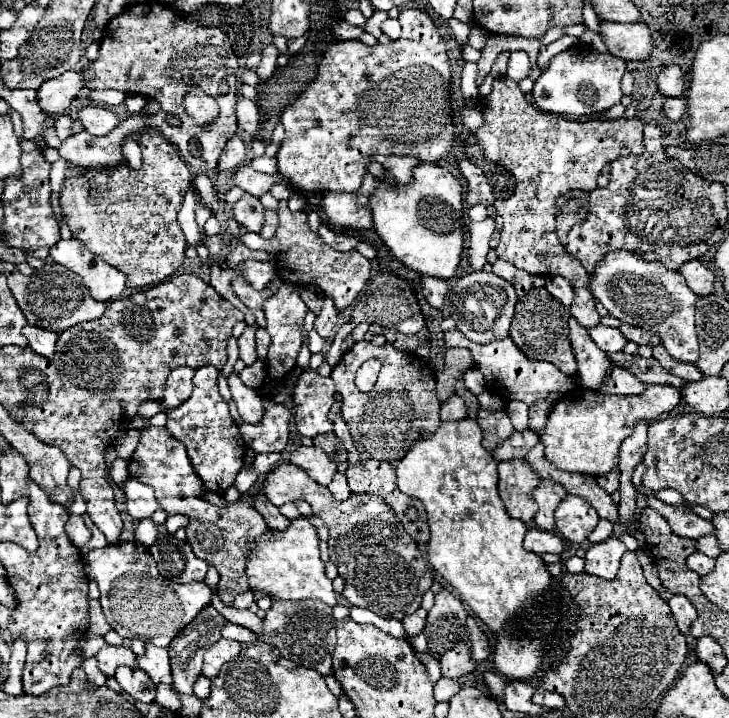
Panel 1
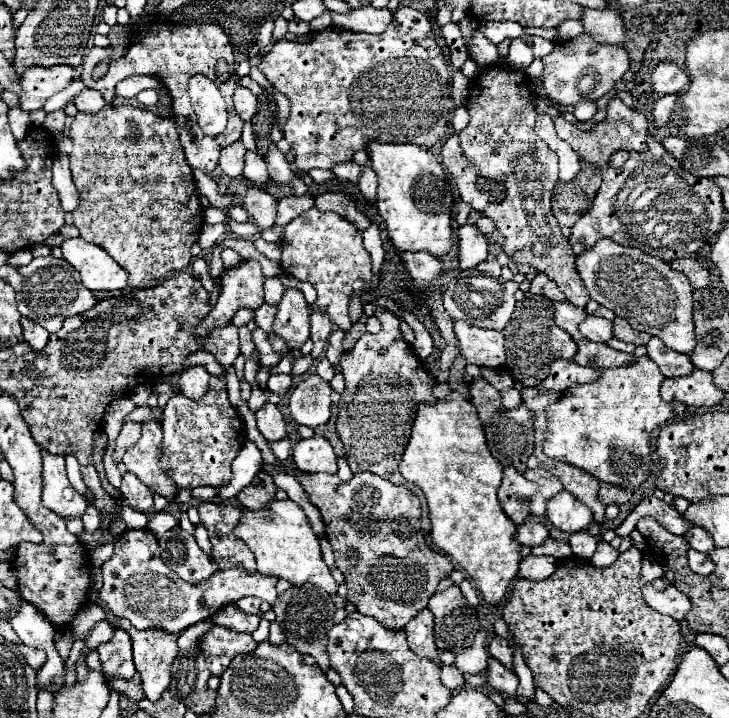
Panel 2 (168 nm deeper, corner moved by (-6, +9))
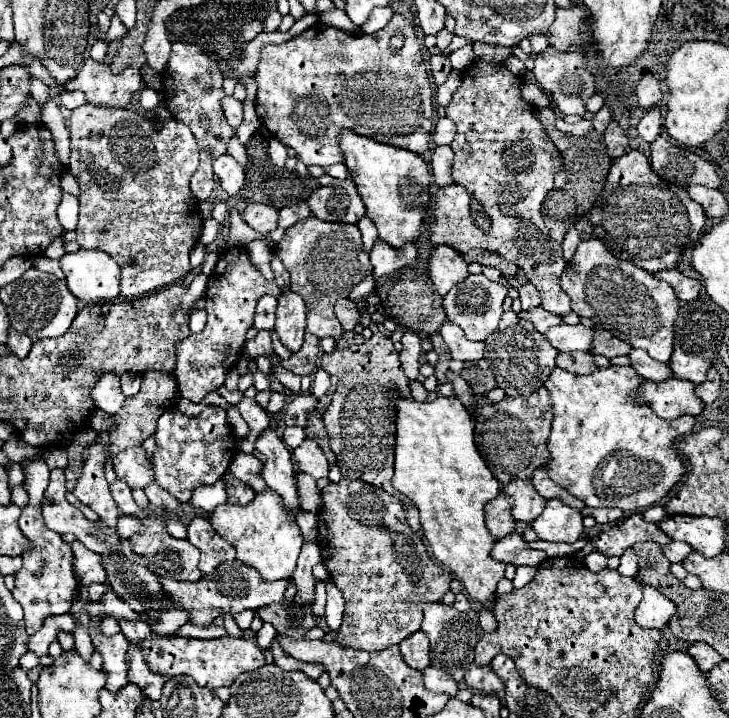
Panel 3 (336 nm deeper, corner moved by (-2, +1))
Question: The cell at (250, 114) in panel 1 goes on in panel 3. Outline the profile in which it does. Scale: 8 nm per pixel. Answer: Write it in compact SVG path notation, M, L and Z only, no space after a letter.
M226 96L222 100L222 110L224 110L224 116L228 120L228 124L232 128L238 128L242 124L242 114L244 114L244 104L240 100L236 100L234 96Z

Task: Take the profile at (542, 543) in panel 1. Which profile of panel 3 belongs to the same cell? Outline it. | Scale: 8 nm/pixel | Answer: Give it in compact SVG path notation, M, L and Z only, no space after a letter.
M512 532L510 536L496 542L496 546L492 548L492 558L500 560L500 562L506 562L506 564L516 564L516 566L520 566L520 564L538 566L548 556L542 550L530 548L530 544L524 540L522 534Z

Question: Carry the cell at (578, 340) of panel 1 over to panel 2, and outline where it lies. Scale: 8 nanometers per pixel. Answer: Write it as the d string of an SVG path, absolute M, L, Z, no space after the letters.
M562 300L562 302L554 302L554 324L558 328L564 328L576 342L582 338L580 332L578 332L578 324L580 320L584 320L586 314L584 310L580 310L578 306L570 304L568 300Z

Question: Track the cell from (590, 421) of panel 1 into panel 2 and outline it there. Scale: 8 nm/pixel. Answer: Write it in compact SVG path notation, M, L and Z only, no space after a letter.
M648 356L636 358L632 364L622 368L610 368L602 370L600 378L586 384L576 384L564 390L558 398L558 402L550 404L546 408L548 428L542 442L542 450L546 456L556 458L560 462L572 464L592 476L596 476L602 482L614 484L618 488L626 488L628 492L638 490L644 480L652 474L652 466L656 460L654 452L654 430L658 430L662 424L682 420L686 406L682 402L664 402L660 400L660 384L664 380L664 374L652 364Z

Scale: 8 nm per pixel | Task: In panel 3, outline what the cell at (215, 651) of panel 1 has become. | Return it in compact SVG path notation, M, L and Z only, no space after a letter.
M150 636L142 644L144 658L148 666L154 672L160 672L164 680L180 674L190 674L200 686L208 690L216 690L220 686L230 686L232 680L240 672L256 670L266 664L262 650L258 644L250 638L232 638L232 636L222 636L222 638L212 638L212 640L194 640L194 638L180 638L180 636Z

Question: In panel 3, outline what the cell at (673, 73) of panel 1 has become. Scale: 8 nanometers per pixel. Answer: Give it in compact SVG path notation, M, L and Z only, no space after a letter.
M644 74L640 84L636 86L636 98L638 98L638 106L648 110L652 106L656 106L662 100L664 92L662 92L662 84L658 78L654 78L652 74Z

